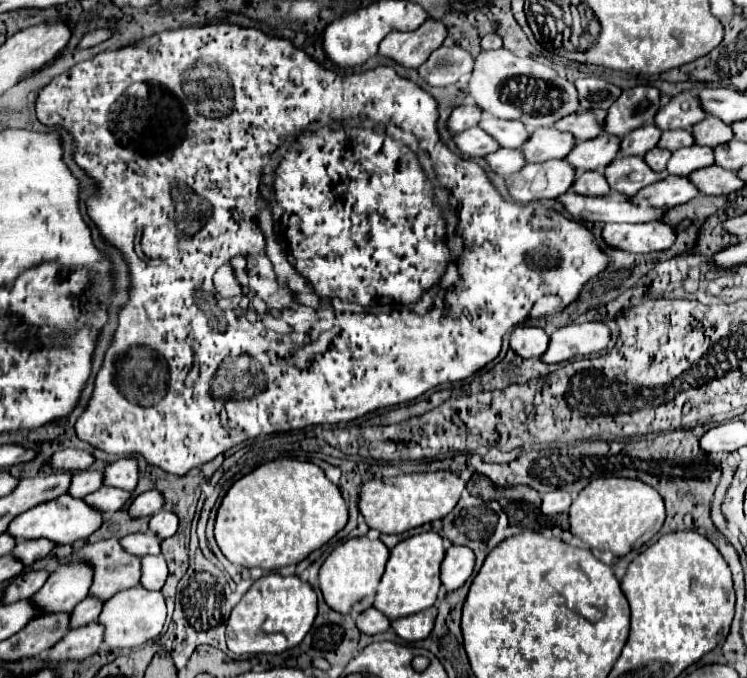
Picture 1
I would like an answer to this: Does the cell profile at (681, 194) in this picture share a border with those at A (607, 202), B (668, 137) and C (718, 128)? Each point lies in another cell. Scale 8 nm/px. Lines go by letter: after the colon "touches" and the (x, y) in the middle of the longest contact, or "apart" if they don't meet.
A: touches (646, 203)
B: apart
C: apart

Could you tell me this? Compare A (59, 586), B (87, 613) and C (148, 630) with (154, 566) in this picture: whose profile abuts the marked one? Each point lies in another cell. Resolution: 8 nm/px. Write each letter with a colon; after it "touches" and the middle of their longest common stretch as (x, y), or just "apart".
A: apart
B: apart
C: touches (147, 589)

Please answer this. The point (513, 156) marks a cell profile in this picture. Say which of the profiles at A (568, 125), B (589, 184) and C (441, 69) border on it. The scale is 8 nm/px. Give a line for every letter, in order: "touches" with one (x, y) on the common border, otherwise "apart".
A: apart
B: apart
C: apart

